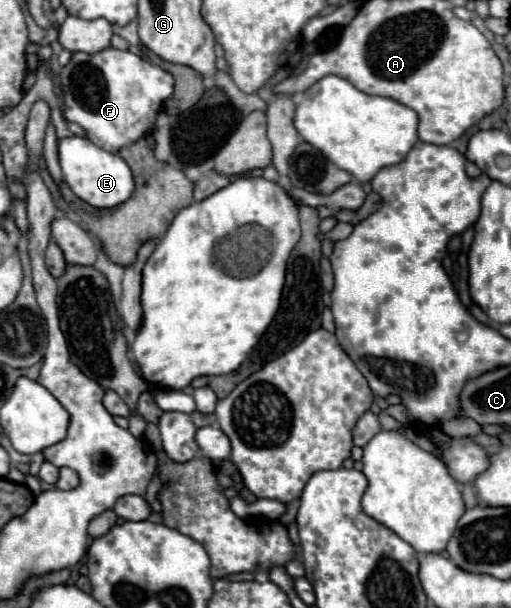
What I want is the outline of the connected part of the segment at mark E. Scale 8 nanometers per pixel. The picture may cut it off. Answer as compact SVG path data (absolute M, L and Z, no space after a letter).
M73 135L73 137L61 139L59 141L59 163L61 163L61 169L63 169L63 179L73 189L73 193L93 207L121 205L133 193L133 189L131 189L131 169L123 161L123 157L93 145L87 137Z

